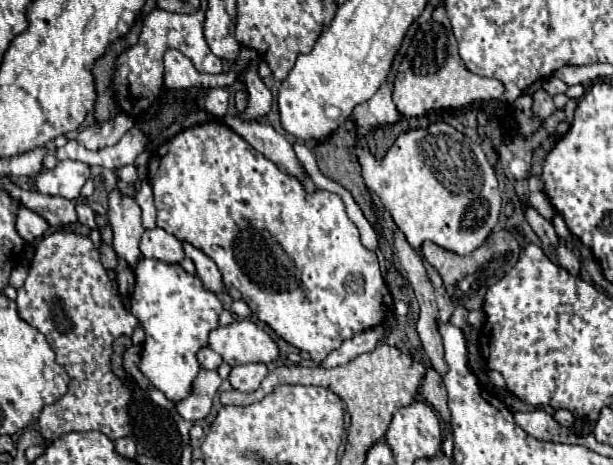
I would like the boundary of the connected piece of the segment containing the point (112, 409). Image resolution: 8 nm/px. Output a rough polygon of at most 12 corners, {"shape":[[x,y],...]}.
{"shape":[[92,240],[36,246],[20,318],[72,378],[42,436],[128,436],[112,342],[140,322]]}

